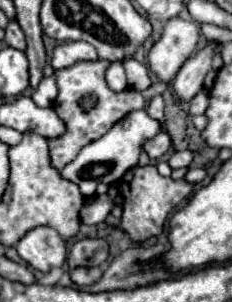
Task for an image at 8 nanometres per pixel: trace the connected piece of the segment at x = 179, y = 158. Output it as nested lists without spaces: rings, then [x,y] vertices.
[[[185,149],[185,151],[175,151],[175,153],[169,157],[169,165],[171,165],[173,169],[177,169],[177,167],[187,167],[187,165],[191,165],[191,161],[193,161],[193,151],[189,151],[189,149]]]

